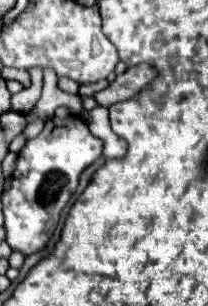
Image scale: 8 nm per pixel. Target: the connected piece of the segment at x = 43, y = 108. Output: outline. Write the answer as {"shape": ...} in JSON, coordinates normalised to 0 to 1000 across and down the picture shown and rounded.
{"shape":[[[207,235],[207,307],[168,346],[168,379],[197,386],[236,386],[255,379],[274,346],[322,346],[341,353],[351,373],[389,373],[389,327],[370,314],[313,307],[274,288],[274,248],[255,248],[255,235]]]}

